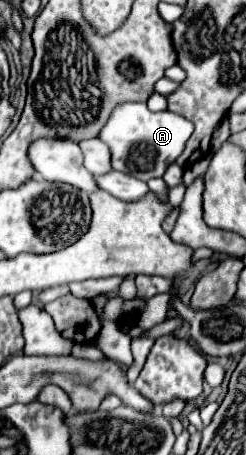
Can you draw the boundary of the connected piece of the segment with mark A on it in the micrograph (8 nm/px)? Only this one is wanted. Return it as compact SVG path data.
M129 102L113 110L99 138L111 148L115 170L121 170L125 174L137 176L139 180L147 182L151 178L163 176L165 170L173 162L177 162L177 158L185 150L191 132L193 132L193 122L171 110L151 112L145 102Z

